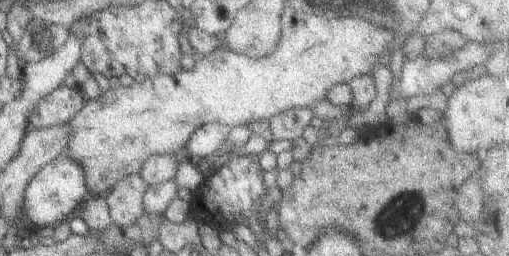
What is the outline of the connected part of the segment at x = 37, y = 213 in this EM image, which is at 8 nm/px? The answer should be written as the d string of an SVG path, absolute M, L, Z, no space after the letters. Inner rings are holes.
M60 153L43 165L28 182L23 193L23 211L32 230L54 226L74 215L76 208L88 195L80 165Z

